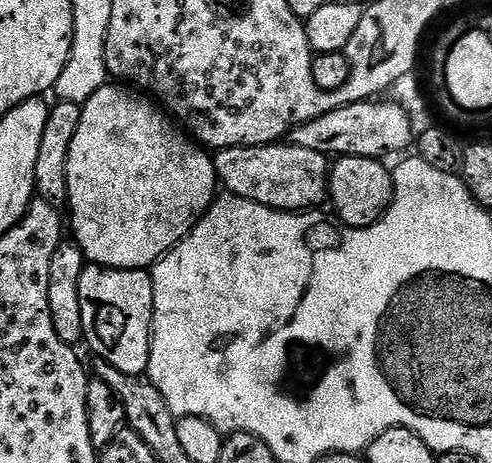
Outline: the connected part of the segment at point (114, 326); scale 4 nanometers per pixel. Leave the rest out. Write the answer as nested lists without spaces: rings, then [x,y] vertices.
[[[88,265],[82,270],[80,277],[80,309],[84,317],[84,343],[90,346],[92,350],[98,354],[97,358],[103,363],[112,365],[116,369],[120,369],[120,373],[128,373],[129,375],[145,376],[150,370],[150,337],[154,330],[154,277],[149,270],[139,269],[137,271],[125,271],[124,269],[116,269],[115,267],[100,267],[97,265]]]

